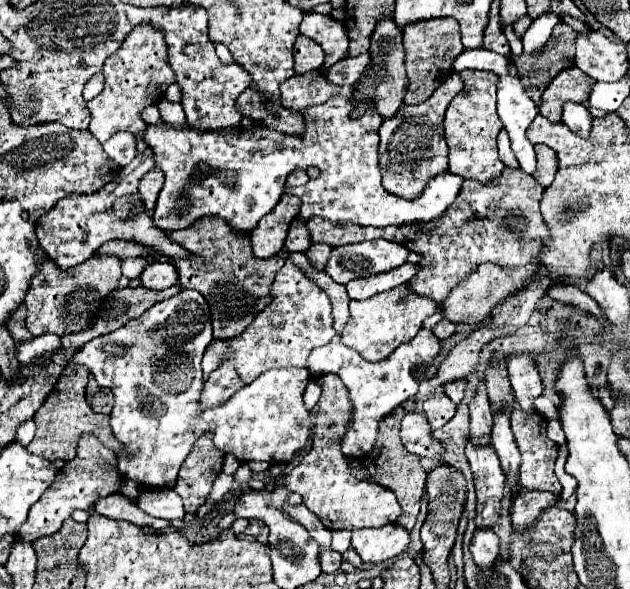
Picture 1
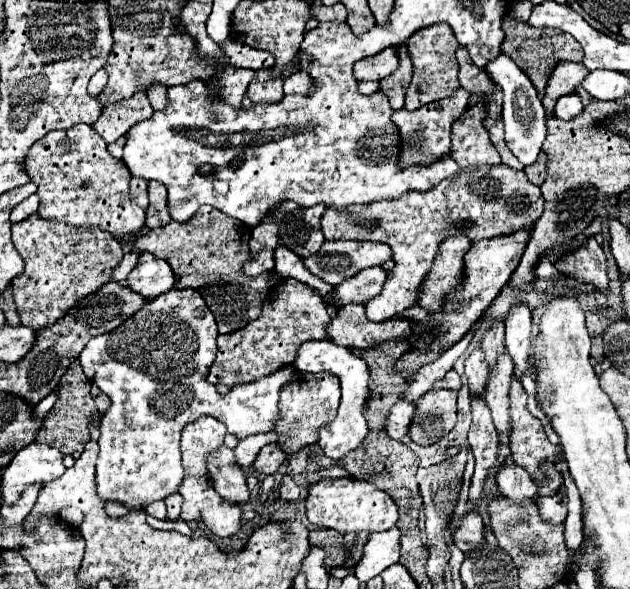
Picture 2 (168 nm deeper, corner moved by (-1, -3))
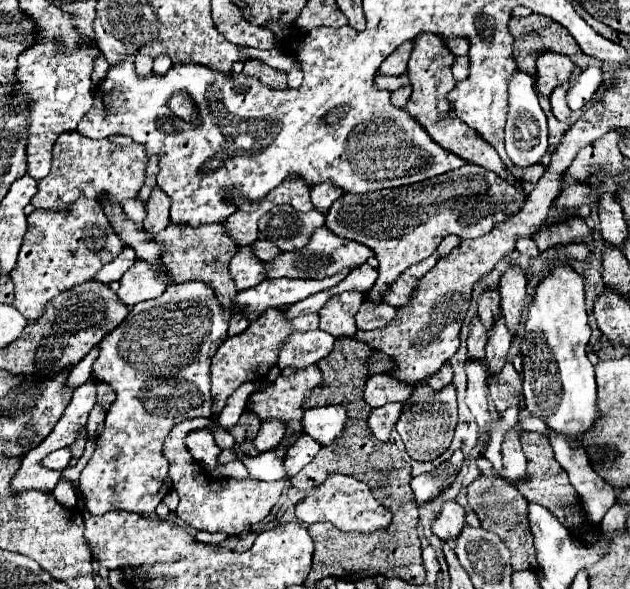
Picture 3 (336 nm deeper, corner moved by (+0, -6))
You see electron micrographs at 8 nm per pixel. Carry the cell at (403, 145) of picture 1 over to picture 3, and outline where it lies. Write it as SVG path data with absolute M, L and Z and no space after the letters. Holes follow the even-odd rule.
M468 56L456 58L456 62L452 64L452 72L454 72L456 82L462 82L464 78L468 78Z

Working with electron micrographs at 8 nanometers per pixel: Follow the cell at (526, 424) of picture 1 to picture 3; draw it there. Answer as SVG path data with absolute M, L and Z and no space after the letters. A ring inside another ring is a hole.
M506 364L500 374L492 376L492 380L488 380L488 386L494 408L500 416L506 412L506 408L518 406L522 398L522 380L512 364Z

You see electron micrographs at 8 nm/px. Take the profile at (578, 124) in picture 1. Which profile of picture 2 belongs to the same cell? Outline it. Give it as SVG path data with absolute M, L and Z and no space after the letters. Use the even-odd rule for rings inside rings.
M569 93L569 95L563 95L557 105L555 105L555 117L559 119L573 119L577 113L581 113L583 109L583 103L581 103L581 97L577 93Z

